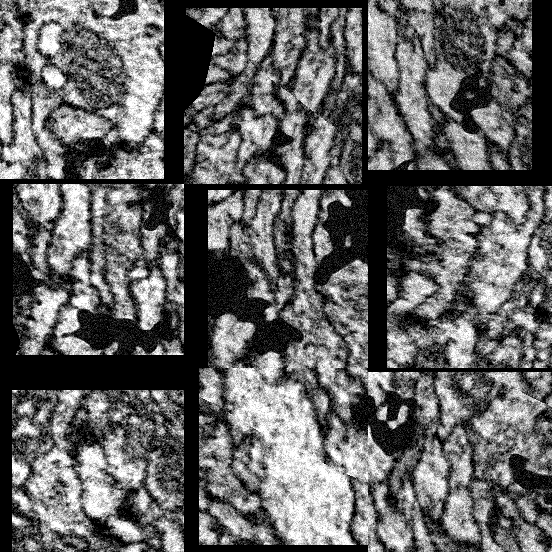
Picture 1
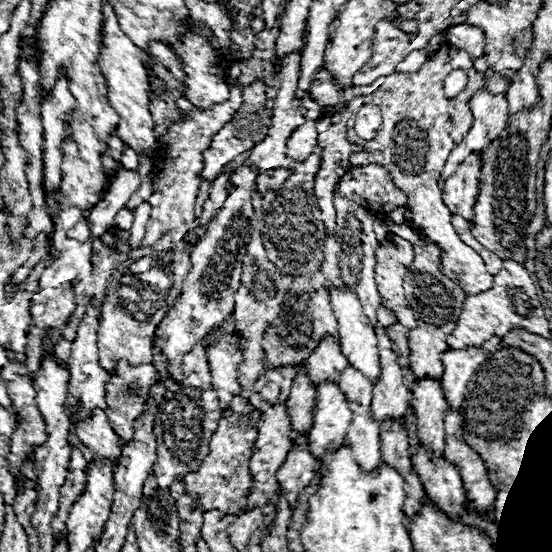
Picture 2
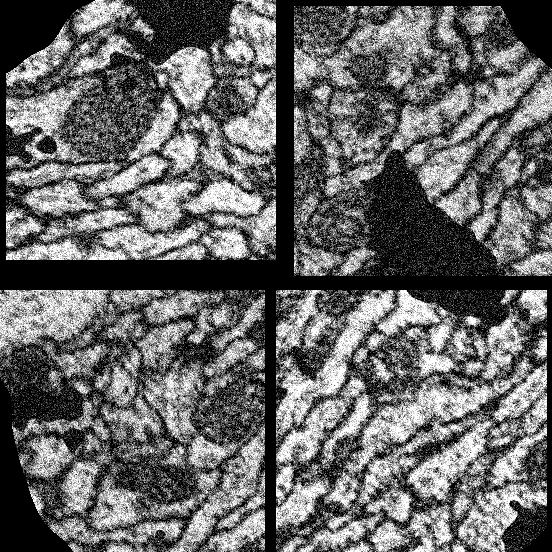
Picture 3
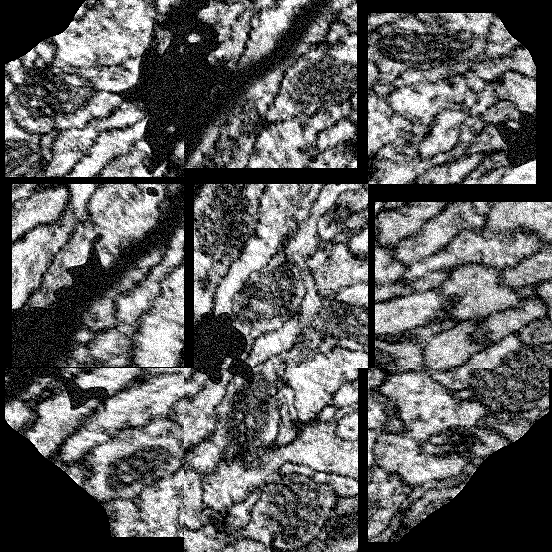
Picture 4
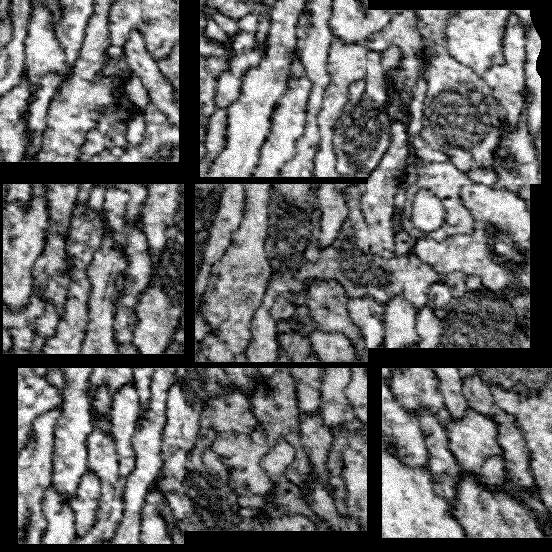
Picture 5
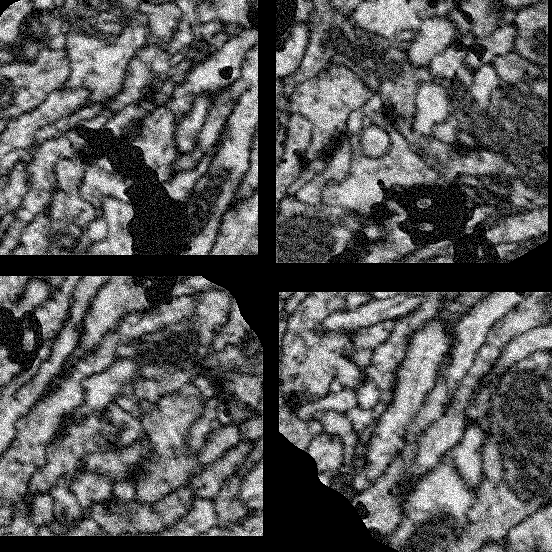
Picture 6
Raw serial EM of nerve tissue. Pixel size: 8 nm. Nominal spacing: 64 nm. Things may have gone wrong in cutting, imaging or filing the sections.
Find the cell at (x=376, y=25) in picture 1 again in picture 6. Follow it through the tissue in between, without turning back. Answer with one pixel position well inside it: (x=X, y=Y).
(x=401, y=14)

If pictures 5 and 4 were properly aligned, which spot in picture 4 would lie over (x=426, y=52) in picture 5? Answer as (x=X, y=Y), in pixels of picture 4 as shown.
(x=229, y=521)

